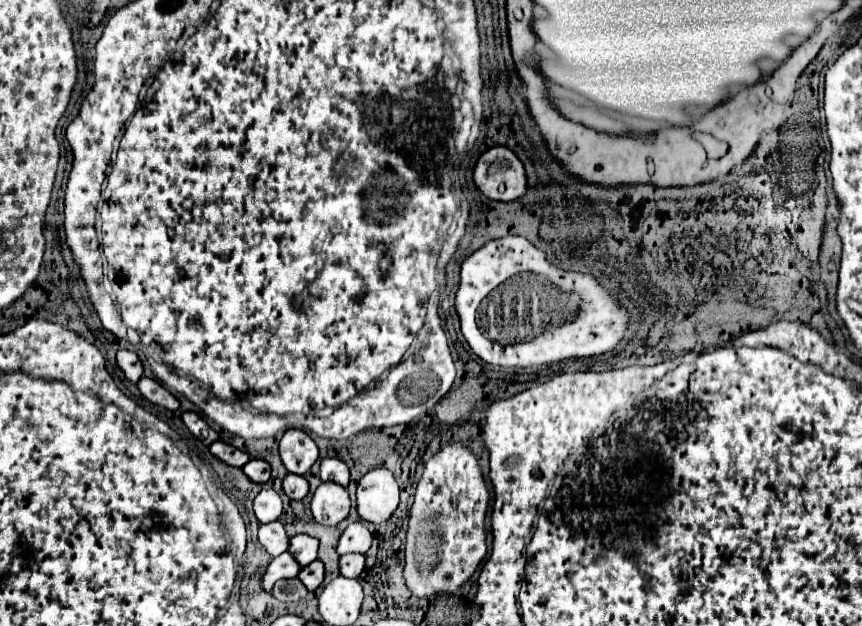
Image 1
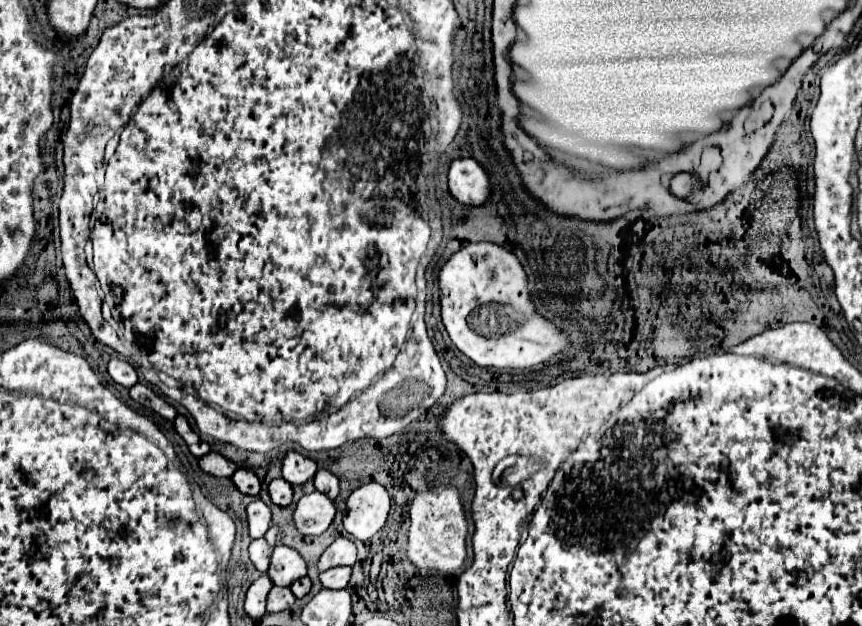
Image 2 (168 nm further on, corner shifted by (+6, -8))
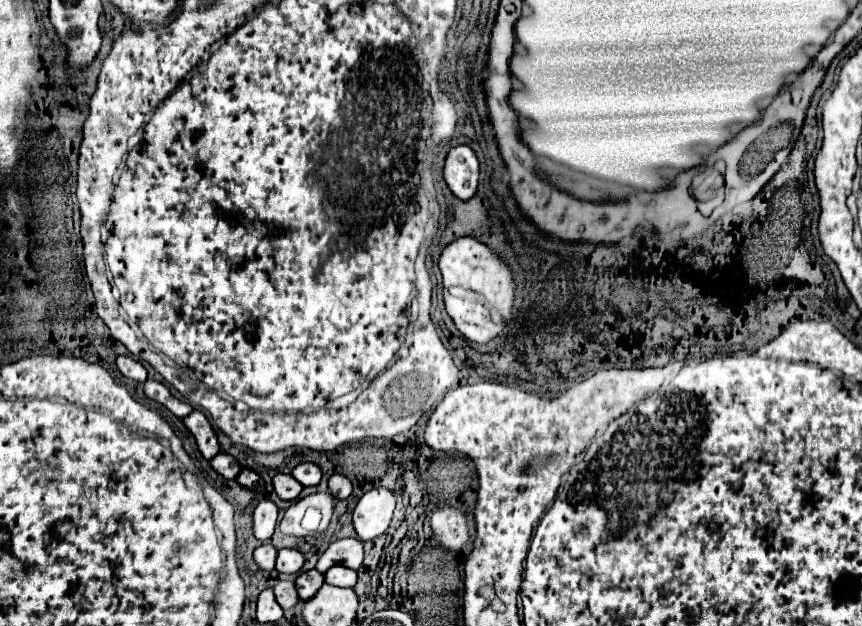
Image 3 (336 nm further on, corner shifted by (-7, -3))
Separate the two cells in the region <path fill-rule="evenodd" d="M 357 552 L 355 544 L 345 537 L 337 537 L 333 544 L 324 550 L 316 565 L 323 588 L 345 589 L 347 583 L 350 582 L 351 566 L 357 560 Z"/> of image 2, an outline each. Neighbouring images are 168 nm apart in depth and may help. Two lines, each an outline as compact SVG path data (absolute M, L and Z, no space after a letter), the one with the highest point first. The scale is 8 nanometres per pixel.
M337 537L317 560L316 571L325 572L331 568L351 567L357 558L355 544L345 537Z
M351 567L331 568L330 570L319 573L319 580L323 584L323 588L327 588L328 590L342 590L350 582L351 571Z

